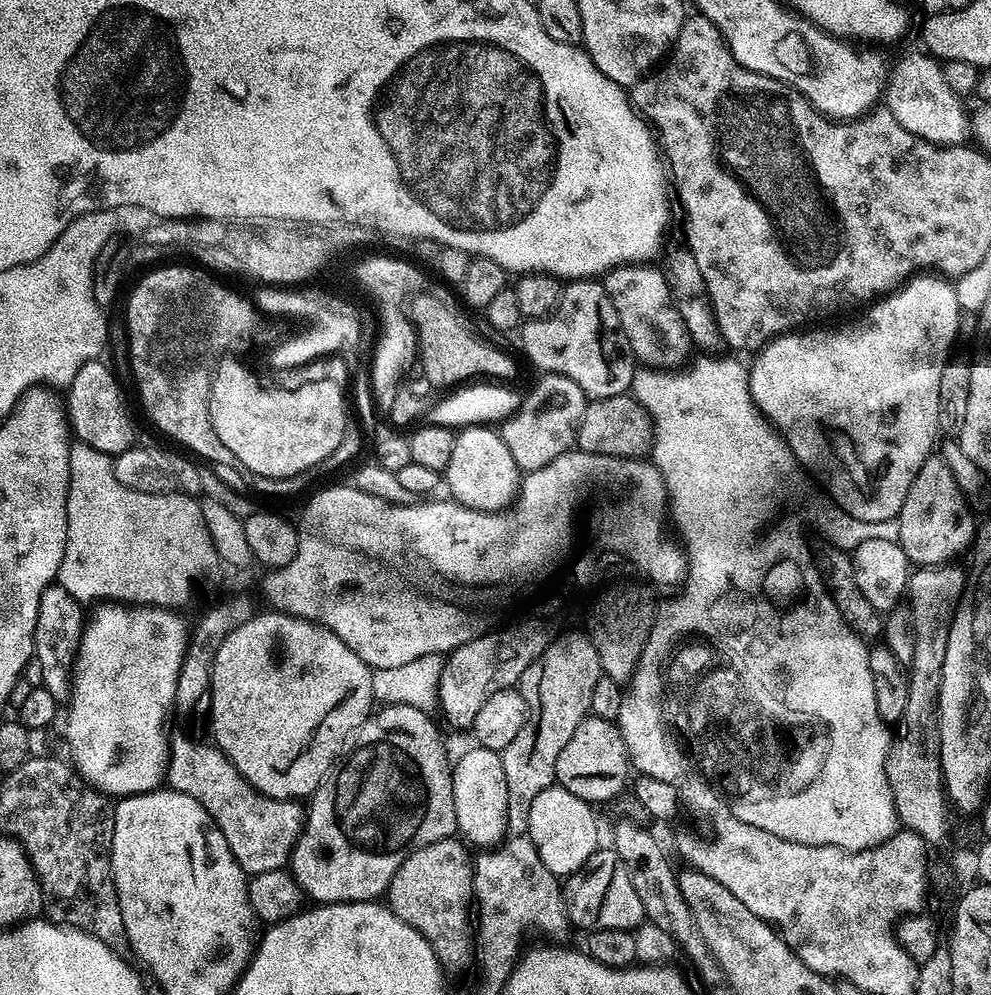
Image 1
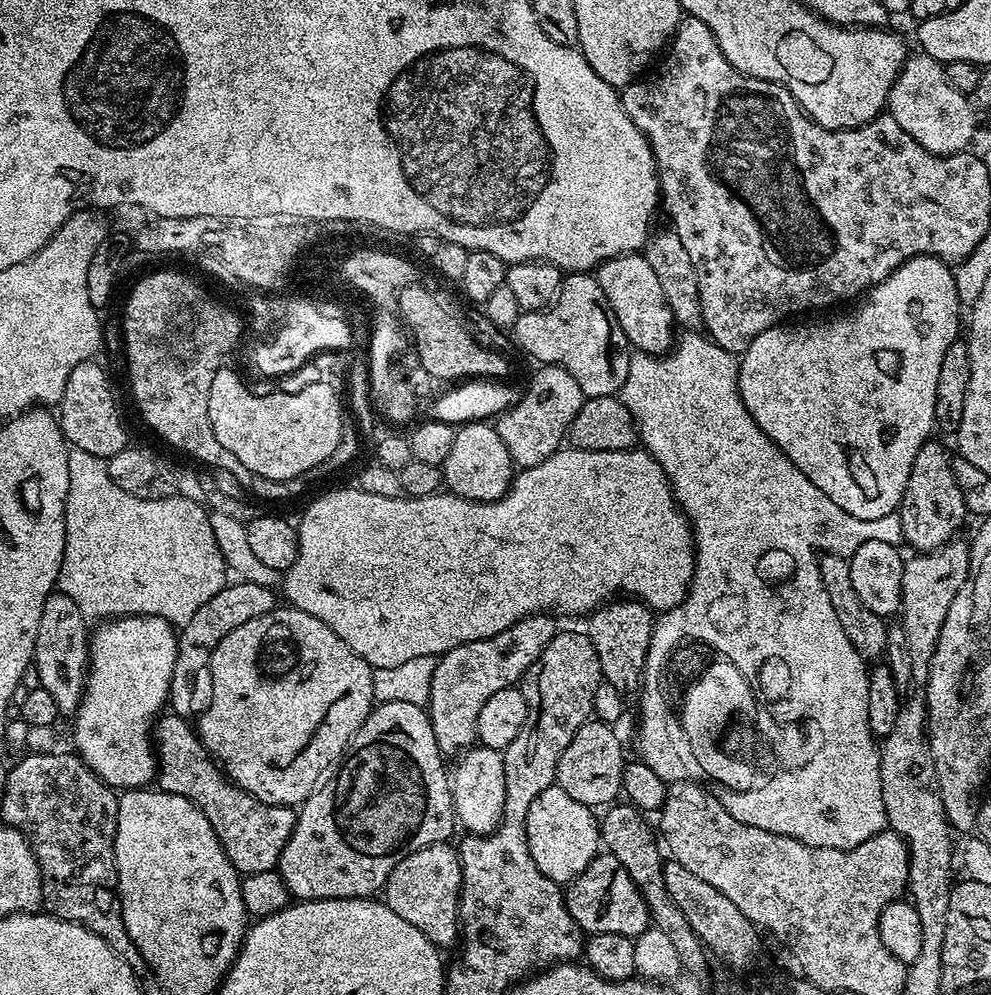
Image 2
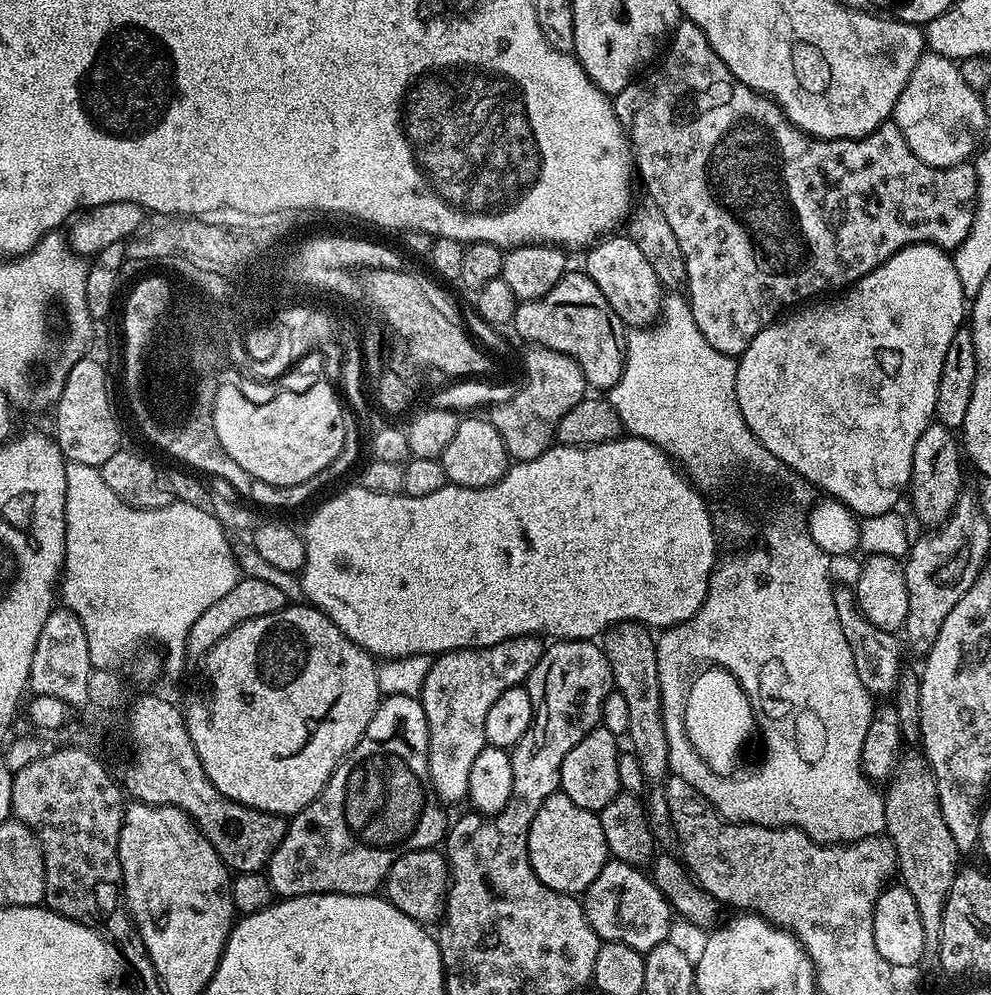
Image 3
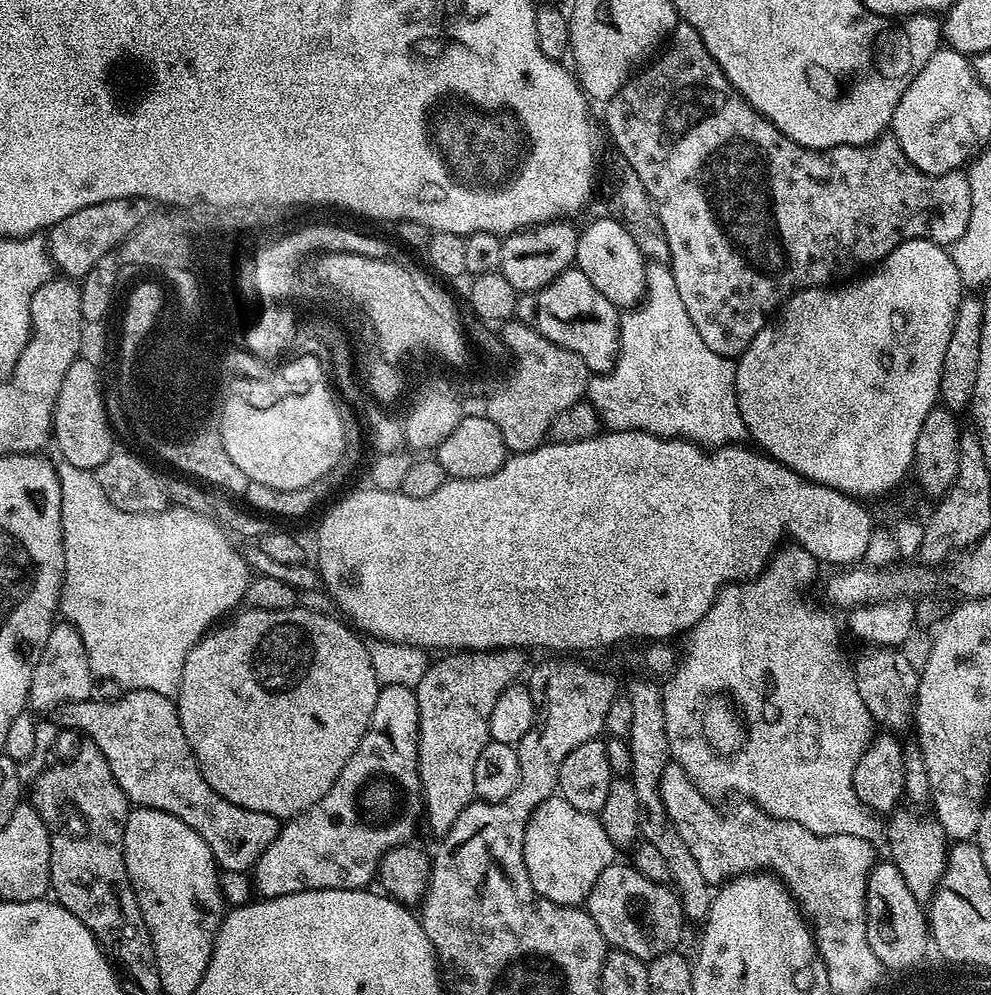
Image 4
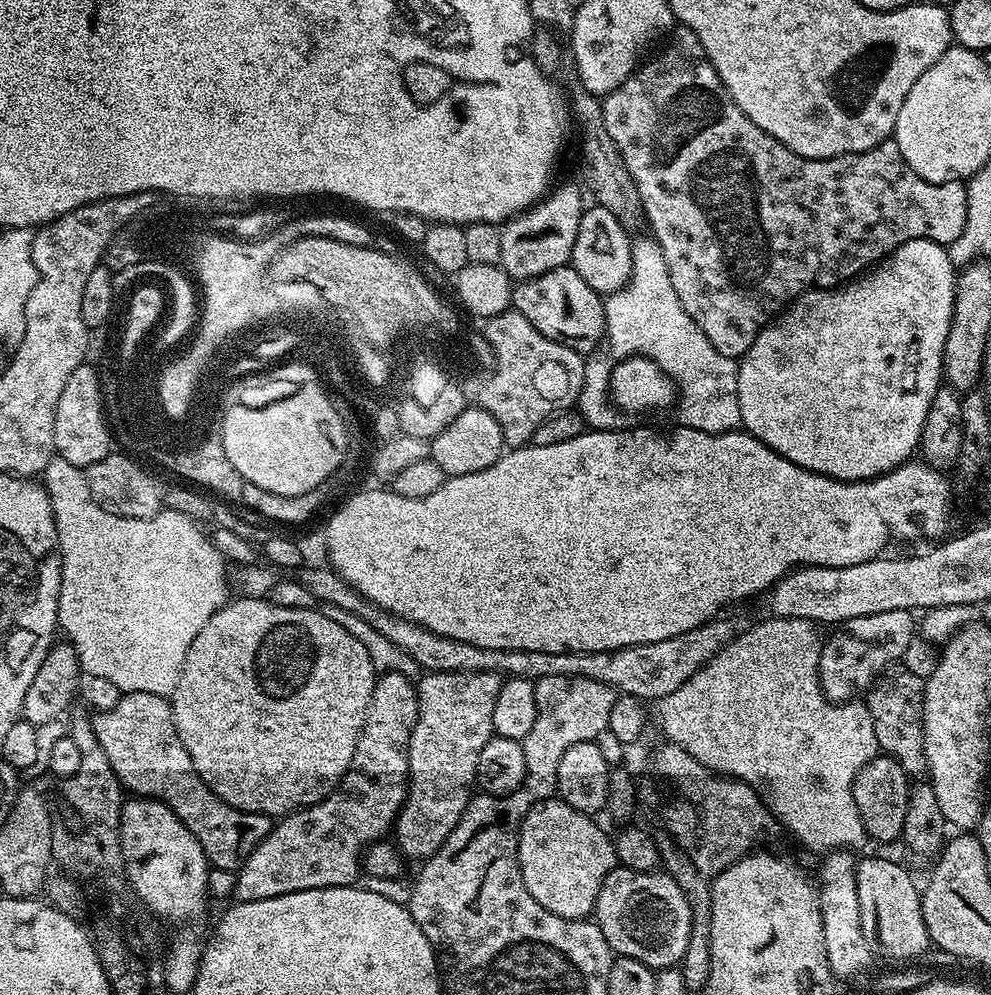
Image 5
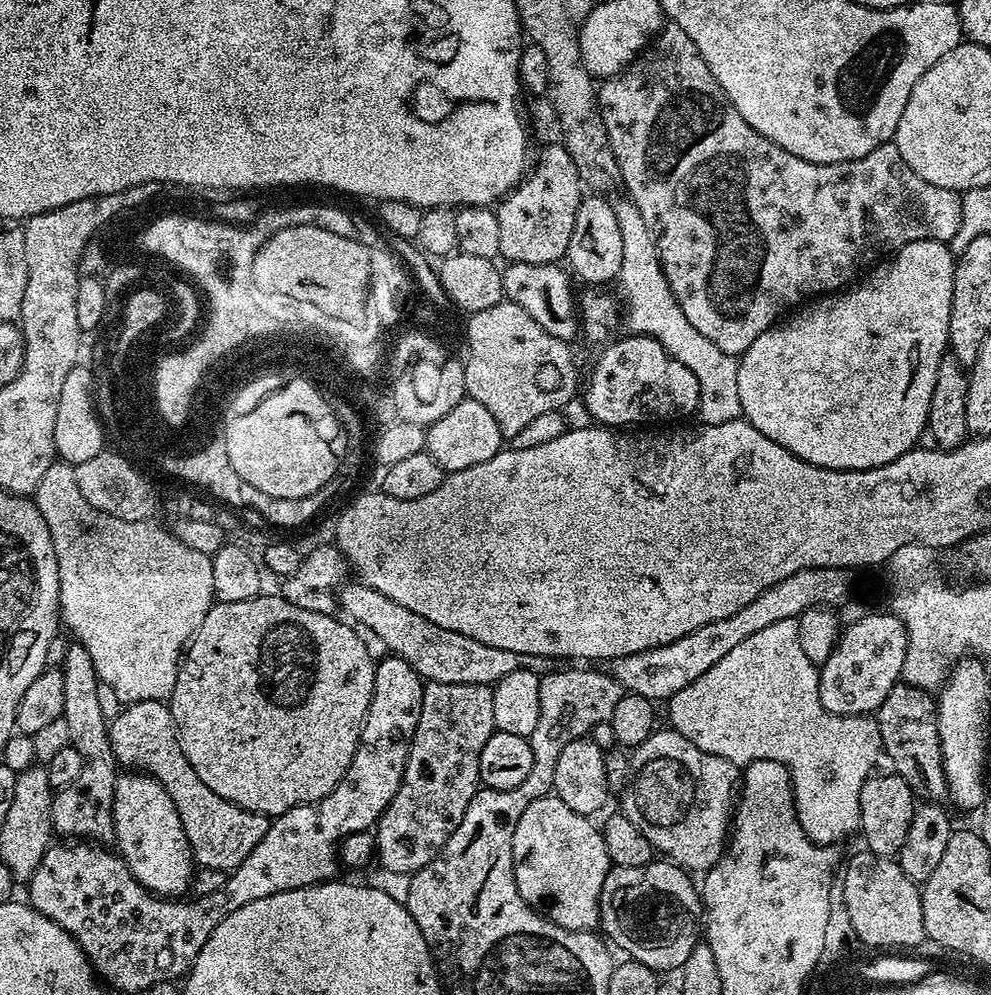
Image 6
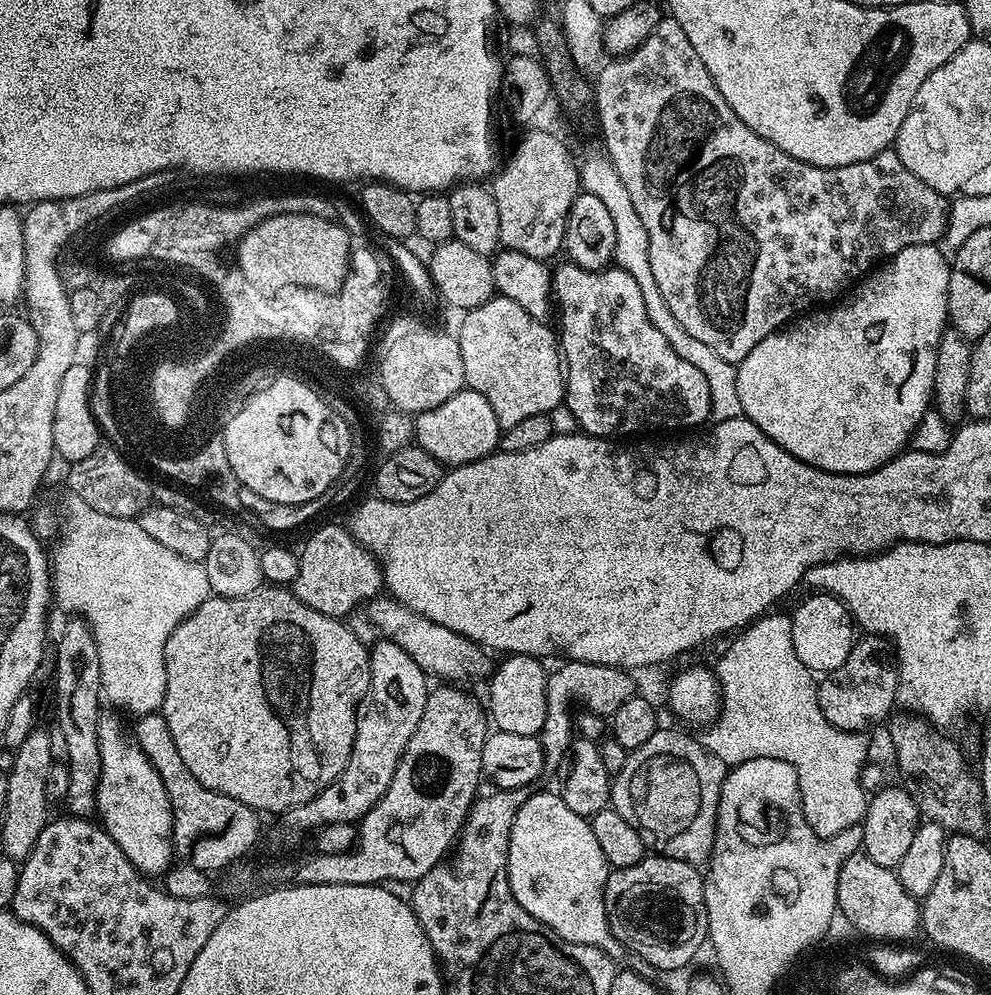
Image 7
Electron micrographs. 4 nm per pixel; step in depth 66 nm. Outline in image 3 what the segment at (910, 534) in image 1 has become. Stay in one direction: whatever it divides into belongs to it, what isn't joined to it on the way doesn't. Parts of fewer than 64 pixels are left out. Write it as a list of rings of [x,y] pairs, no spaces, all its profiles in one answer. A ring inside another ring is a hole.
[[[933,422],[922,430],[922,438],[918,438],[918,446],[914,446],[914,462],[912,463],[912,479],[910,481],[910,496],[912,492],[912,508],[916,516],[924,526],[939,526],[944,519],[954,510],[962,491],[964,476],[960,473],[960,456],[962,460],[962,448],[958,443],[958,436],[953,429],[942,423]]]

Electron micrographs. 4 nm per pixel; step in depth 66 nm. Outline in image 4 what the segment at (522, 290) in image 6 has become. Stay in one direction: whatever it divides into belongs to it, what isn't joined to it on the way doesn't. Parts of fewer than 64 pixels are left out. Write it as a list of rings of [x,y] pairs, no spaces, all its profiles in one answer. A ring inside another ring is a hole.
[[[567,268],[554,282],[542,290],[523,293],[516,301],[515,319],[537,328],[544,337],[582,358],[589,373],[607,374],[616,367],[616,352],[620,349],[621,313],[590,283],[579,268]]]

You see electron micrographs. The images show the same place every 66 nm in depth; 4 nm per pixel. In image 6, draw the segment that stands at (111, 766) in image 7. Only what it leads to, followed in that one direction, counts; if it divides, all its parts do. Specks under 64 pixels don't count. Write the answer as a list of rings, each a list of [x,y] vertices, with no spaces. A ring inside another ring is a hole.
[[[135,770],[125,771],[116,777],[112,817],[114,844],[117,844],[115,847],[134,878],[138,878],[144,888],[149,888],[157,896],[183,897],[192,882],[194,861],[186,842],[186,830],[182,830],[182,818],[178,818],[178,810],[174,810],[170,794],[162,790],[153,776],[143,775]]]

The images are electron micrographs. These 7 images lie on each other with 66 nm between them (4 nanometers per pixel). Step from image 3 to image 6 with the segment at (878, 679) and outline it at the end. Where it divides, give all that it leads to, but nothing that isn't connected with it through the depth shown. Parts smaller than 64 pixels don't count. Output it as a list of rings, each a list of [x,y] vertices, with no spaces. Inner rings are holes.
[[[907,682],[895,684],[890,694],[886,694],[886,702],[875,712],[874,719],[880,731],[880,748],[892,763],[891,771],[904,779],[912,795],[921,801],[943,801],[948,795],[948,783],[942,766],[933,693]]]

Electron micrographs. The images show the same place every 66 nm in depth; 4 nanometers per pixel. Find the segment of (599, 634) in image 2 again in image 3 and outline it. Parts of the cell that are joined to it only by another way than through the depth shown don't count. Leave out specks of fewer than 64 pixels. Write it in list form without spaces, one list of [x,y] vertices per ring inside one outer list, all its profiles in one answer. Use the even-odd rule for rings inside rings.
[[[627,620],[624,624],[615,624],[604,633],[602,647],[610,662],[615,691],[621,692],[628,704],[630,726],[626,736],[627,739],[632,739],[630,748],[636,754],[644,771],[643,779],[648,782],[660,779],[663,781],[669,775],[668,743],[664,729],[660,675],[656,661],[656,640],[653,633],[645,625]]]

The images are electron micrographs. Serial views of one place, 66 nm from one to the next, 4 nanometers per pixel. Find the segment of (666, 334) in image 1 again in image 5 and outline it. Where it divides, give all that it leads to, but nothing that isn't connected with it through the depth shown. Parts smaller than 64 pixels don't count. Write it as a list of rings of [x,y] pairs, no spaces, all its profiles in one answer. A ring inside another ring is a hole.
[[[599,206],[589,207],[578,222],[578,238],[574,238],[570,267],[582,274],[586,286],[594,291],[601,294],[617,292],[630,278],[632,241],[629,229],[620,225],[618,218],[614,218],[610,210]]]

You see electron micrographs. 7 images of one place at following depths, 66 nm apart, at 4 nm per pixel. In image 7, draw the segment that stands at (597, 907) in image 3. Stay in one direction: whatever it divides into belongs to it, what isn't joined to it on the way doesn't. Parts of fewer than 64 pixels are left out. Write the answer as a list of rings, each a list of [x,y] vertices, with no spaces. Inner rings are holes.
[[[645,855],[634,866],[609,871],[604,887],[606,918],[614,938],[623,944],[629,953],[641,956],[648,964],[672,972],[675,968],[684,968],[696,956],[700,947],[705,947],[708,935],[708,915],[704,901],[704,878],[701,869],[669,856]]]

